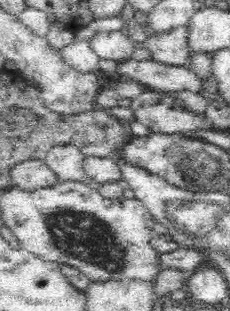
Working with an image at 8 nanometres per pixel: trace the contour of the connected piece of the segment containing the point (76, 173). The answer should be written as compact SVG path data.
M59 144L51 147L43 158L45 164L58 176L58 180L76 180L97 189L97 181L87 176L85 153L71 144Z

